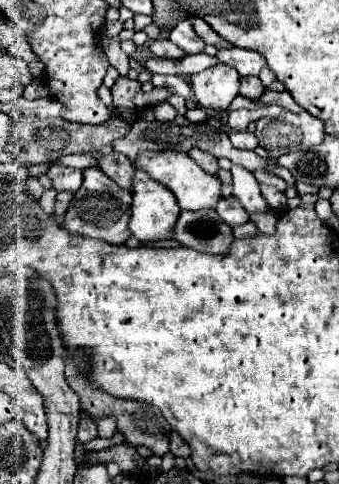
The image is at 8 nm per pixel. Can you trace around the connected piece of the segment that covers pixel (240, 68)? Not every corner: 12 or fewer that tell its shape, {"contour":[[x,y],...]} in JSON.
{"contour":[[219,49],[221,63],[239,75],[259,75],[267,65],[257,51]]}

